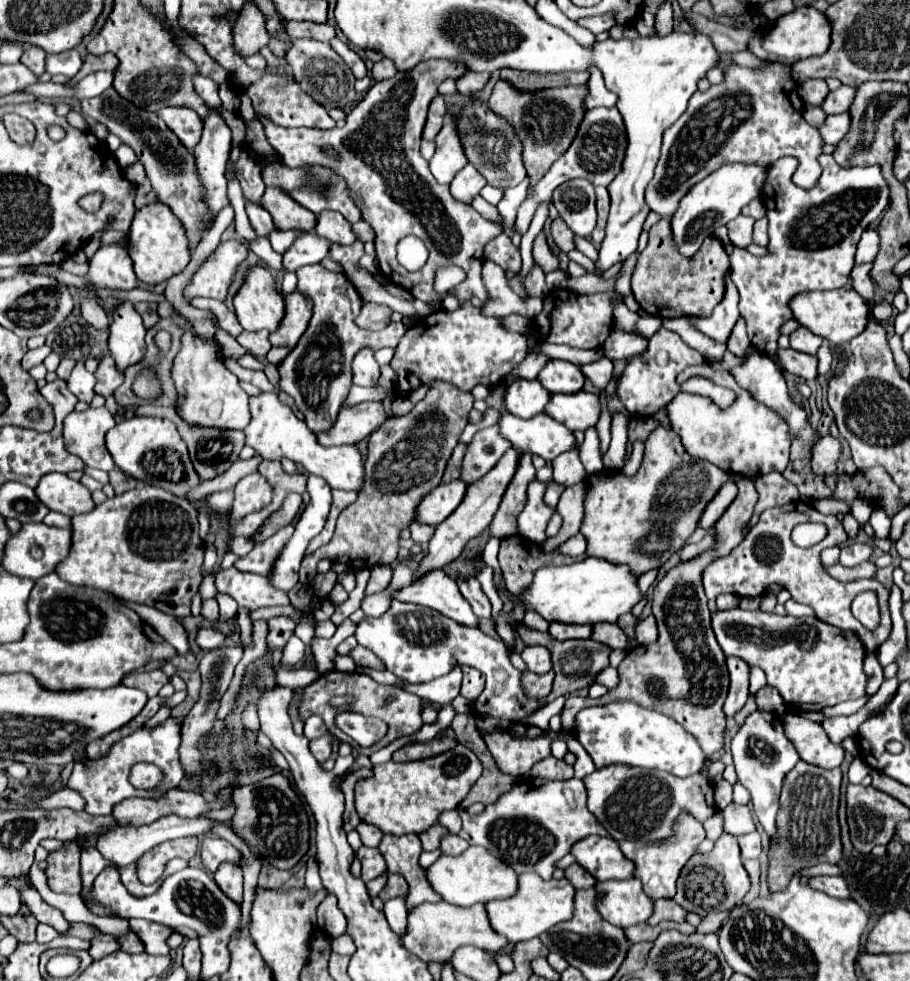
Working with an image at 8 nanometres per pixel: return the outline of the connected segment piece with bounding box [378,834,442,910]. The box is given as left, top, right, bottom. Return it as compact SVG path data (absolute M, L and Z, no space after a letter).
M416 834L384 836L378 850L382 852L382 856L388 864L388 872L402 874L410 886L408 896L406 896L406 910L412 910L424 902L440 902L442 900L430 888L426 870L418 864L418 858L422 854L422 844Z

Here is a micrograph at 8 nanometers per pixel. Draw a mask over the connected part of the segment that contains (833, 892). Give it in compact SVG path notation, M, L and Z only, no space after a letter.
M818 876L810 878L810 888L820 890L832 898L850 898L850 888L842 876Z

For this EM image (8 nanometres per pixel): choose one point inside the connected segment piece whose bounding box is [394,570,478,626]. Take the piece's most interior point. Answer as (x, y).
(437, 590)

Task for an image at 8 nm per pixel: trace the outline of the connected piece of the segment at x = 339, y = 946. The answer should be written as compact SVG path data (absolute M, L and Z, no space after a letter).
M344 934L344 936L332 940L332 950L342 954L342 956L352 956L354 954L354 942L350 940L350 936Z

